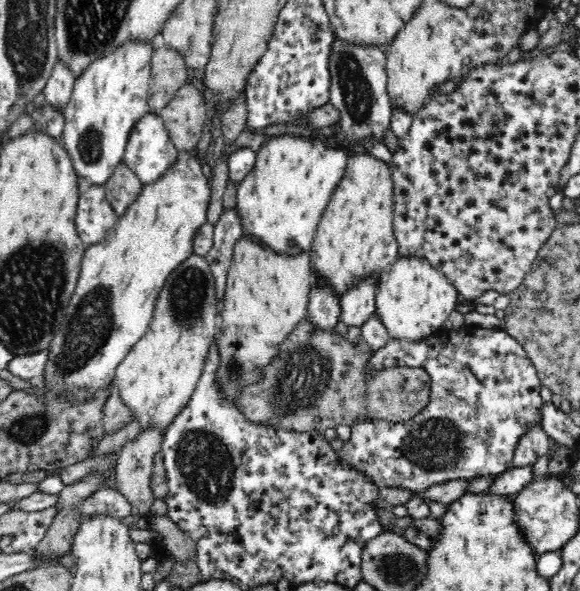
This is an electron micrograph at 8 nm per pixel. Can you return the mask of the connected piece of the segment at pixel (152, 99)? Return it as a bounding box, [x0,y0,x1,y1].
[148,46,188,113]

